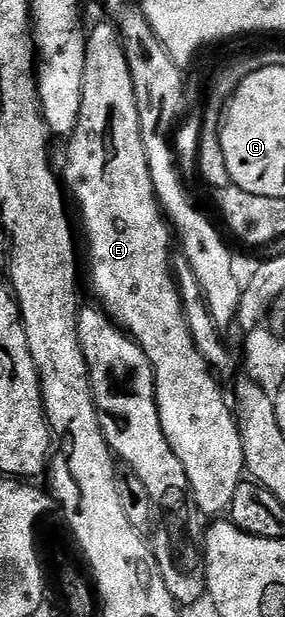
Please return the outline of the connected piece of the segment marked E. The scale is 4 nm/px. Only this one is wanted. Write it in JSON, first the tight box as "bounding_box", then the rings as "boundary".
{"bounding_box":[62,23,246,519],"boundary":[[[105,23],[93,29],[91,26],[87,38],[82,115],[78,115],[78,127],[74,127],[72,136],[66,141],[68,158],[64,161],[64,173],[62,169],[62,185],[80,208],[80,221],[84,224],[84,237],[88,240],[92,289],[101,301],[97,302],[128,336],[139,343],[146,359],[150,359],[156,376],[156,402],[166,443],[170,443],[174,455],[178,455],[178,460],[182,462],[186,479],[190,479],[197,509],[205,518],[216,519],[231,510],[234,491],[242,484],[246,473],[240,427],[233,406],[229,400],[227,403],[220,390],[221,382],[195,346],[183,313],[182,299],[173,276],[174,235],[156,200],[154,183],[150,179],[150,167],[138,123],[134,79],[130,75],[130,63],[126,63],[120,32],[115,25]]]}

